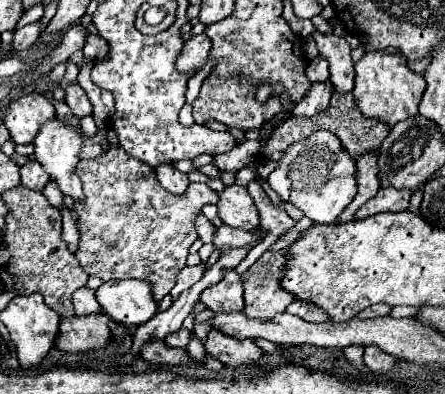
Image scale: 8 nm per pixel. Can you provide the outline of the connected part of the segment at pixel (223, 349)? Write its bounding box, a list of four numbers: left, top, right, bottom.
[205,330,265,368]

